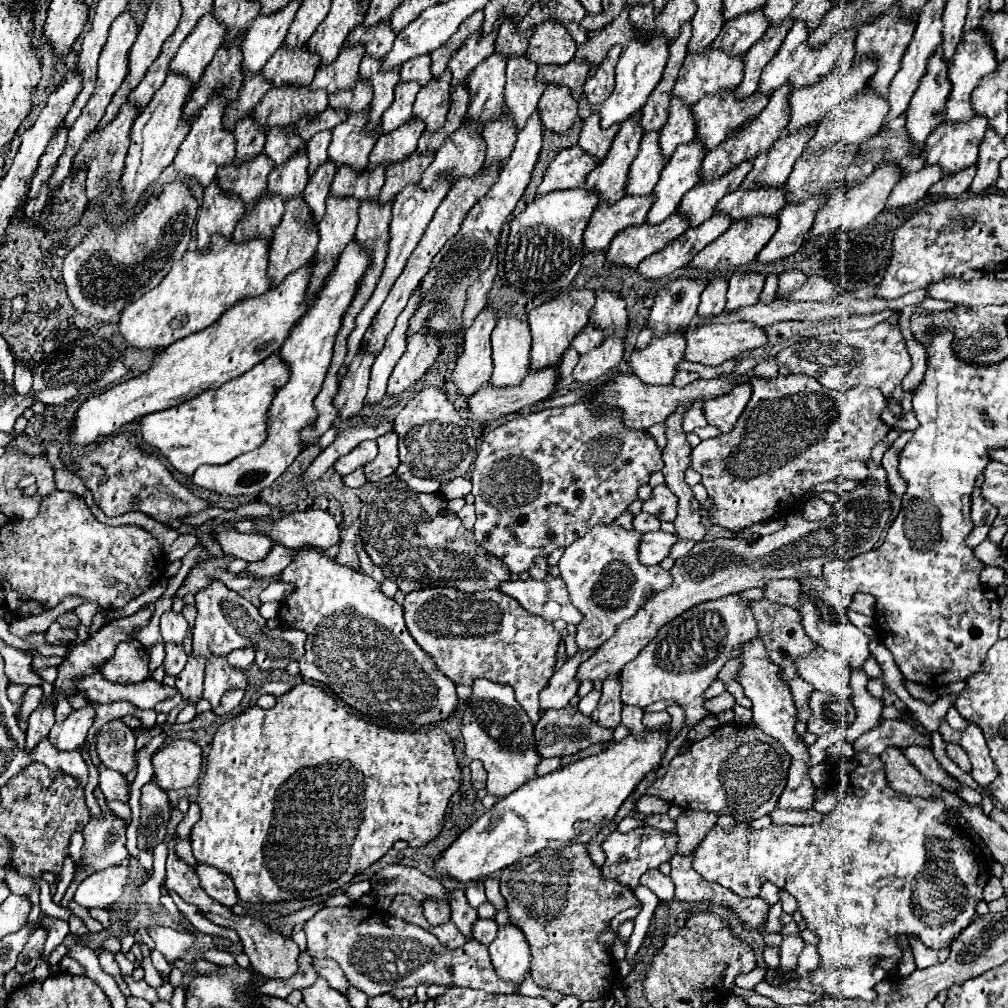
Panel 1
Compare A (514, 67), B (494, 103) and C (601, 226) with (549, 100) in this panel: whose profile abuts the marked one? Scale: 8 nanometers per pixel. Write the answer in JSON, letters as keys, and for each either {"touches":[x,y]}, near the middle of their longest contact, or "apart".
{"A":{"touches":[540,95]},"B":"apart","C":"apart"}

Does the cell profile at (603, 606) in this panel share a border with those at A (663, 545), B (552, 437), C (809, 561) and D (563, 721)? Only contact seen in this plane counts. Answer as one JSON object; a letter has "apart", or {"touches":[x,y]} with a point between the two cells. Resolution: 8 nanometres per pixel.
{"A":{"touches":[640,559]},"B":{"touches":[588,531]},"C":{"touches":[637,610]},"D":"apart"}

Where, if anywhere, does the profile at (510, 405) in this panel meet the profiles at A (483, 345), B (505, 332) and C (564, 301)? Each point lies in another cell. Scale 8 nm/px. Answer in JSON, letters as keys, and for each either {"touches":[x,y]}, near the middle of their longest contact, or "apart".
{"A":{"touches":[478,389]},"B":{"touches":[510,385]},"C":{"touches":[543,368]}}

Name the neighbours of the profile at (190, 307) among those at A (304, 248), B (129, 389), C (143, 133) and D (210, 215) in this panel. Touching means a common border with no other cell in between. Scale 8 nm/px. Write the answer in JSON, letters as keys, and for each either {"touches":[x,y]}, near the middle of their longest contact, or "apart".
{"A":{"touches":[268,265]},"B":{"touches":[215,320]},"C":"apart","D":{"touches":[211,240]}}

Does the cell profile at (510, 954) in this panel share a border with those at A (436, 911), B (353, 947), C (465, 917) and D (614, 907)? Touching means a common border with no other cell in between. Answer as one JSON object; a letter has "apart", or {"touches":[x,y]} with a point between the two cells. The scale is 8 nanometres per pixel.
{"A":"apart","B":{"touches":[496,971]},"C":"apart","D":{"touches":[527,942]}}

